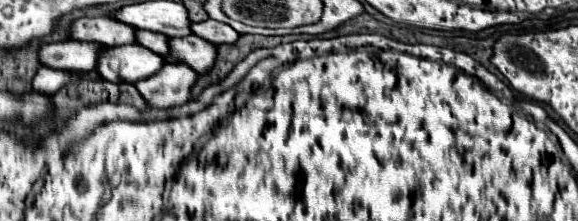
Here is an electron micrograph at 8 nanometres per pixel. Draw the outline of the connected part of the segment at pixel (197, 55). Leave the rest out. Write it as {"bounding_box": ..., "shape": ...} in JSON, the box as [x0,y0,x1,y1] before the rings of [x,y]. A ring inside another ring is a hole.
{"bounding_box":[166,35,218,73],"shape":[[[196,35],[170,39],[170,55],[166,57],[170,63],[184,61],[194,71],[208,73],[214,67],[214,59],[218,59],[218,49],[214,43],[206,43],[206,39],[198,39]]]}

